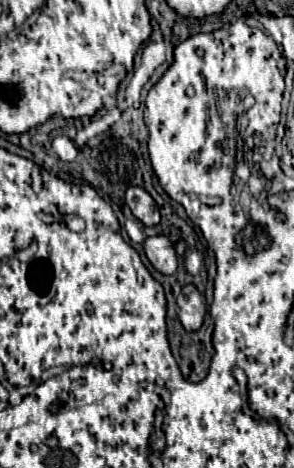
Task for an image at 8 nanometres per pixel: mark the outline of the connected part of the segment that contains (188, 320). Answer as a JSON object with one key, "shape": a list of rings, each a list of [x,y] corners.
{"shape":[[[184,285],[176,303],[178,303],[178,319],[184,325],[184,329],[186,331],[200,329],[206,315],[206,305],[198,289],[194,285]]]}

